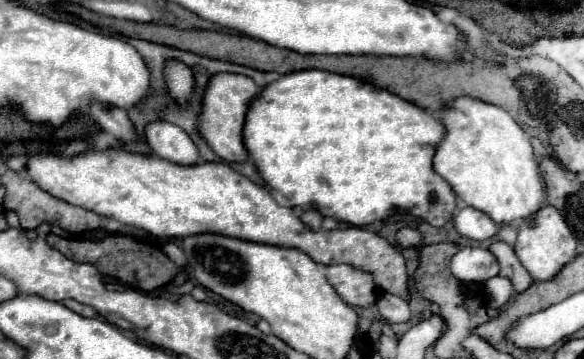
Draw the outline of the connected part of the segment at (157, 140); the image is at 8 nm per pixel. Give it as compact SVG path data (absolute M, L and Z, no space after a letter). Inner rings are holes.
M151 121L145 125L145 141L153 149L153 153L161 159L179 163L179 165L195 165L199 163L199 151L191 137L177 125L169 121Z

